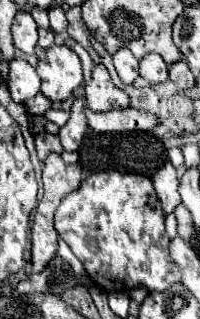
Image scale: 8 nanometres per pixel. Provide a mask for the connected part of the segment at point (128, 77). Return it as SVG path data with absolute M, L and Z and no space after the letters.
M122 48L112 58L114 58L114 68L116 68L120 80L124 84L134 84L134 80L138 78L138 60L132 56L132 52Z

